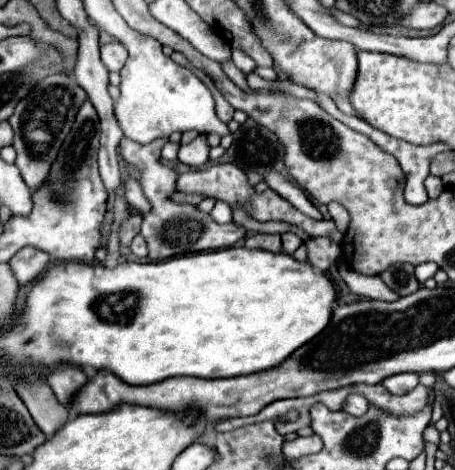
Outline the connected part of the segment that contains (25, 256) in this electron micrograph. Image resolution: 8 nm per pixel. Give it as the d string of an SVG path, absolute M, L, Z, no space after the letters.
M22 249L8 261L8 265L12 267L16 281L20 285L28 285L46 271L46 267L50 265L50 257L46 253L40 253L38 249Z

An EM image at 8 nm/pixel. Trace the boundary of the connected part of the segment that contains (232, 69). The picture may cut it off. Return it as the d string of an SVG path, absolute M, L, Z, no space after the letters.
M224 61L224 63L220 63L222 65L222 71L240 87L240 89L244 89L244 91L248 91L250 87L248 87L248 81L246 81L246 73L242 73L232 61Z

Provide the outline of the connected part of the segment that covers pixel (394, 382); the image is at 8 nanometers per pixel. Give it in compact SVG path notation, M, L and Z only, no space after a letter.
M398 373L398 375L392 375L392 377L384 379L382 385L394 395L404 395L418 385L418 379L420 379L418 373Z

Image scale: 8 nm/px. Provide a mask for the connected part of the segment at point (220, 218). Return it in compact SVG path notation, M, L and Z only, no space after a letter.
M216 201L216 205L210 211L210 215L212 215L212 219L216 223L232 223L232 209L224 201Z

